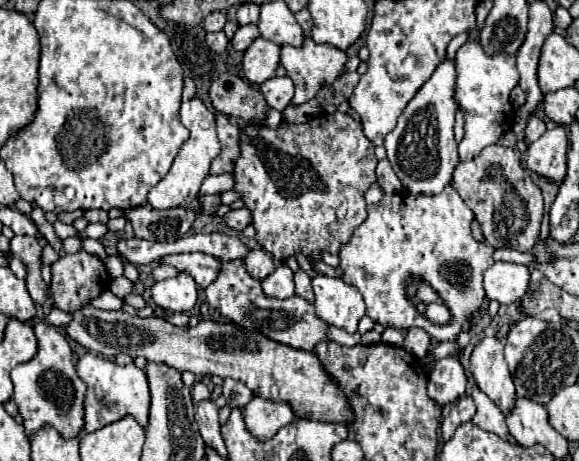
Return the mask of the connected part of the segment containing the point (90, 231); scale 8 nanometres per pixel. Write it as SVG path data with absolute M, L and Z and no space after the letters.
M89 223L83 231L79 231L79 237L89 237L89 239L101 239L107 233L107 227L101 223Z

